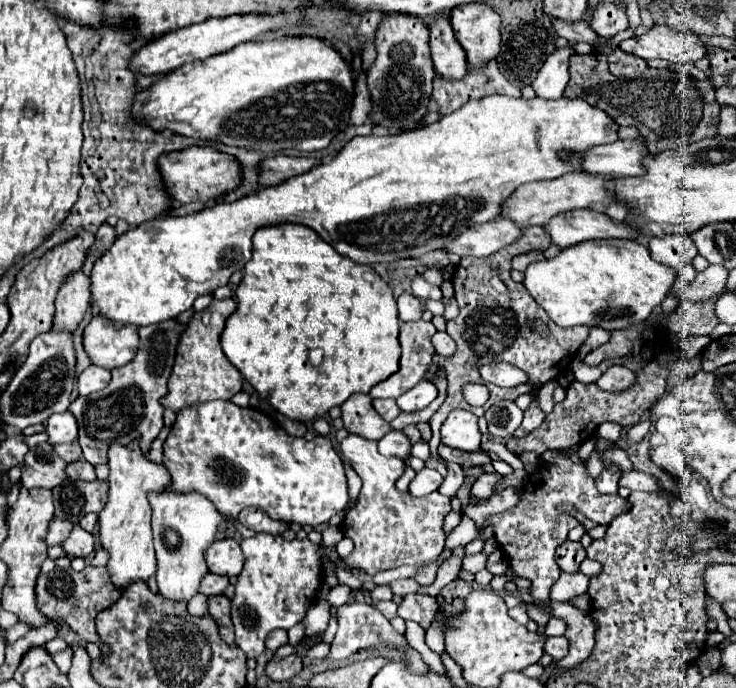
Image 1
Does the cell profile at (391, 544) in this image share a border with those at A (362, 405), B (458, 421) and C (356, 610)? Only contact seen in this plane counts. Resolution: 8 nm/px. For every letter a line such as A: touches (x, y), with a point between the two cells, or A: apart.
A: touches (363, 437)
B: apart
C: apart

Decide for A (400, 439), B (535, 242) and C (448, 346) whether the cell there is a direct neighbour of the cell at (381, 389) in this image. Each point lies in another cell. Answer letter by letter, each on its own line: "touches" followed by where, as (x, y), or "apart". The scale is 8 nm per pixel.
A: apart
B: touches (428, 366)
C: touches (432, 343)

